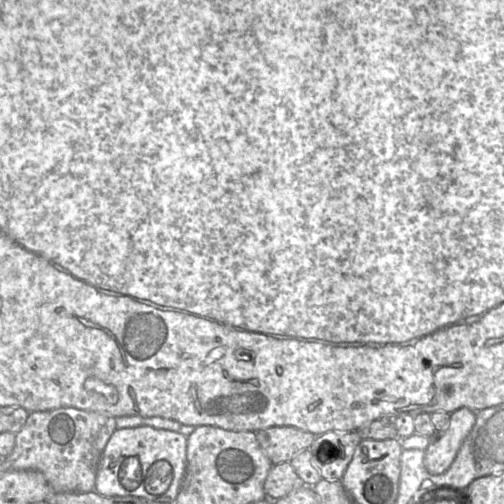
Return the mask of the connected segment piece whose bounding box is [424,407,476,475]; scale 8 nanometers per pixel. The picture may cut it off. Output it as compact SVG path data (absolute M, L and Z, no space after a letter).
M466 407L450 414L447 428L436 432L425 450L424 465L429 473L438 475L449 469L475 421L476 412Z

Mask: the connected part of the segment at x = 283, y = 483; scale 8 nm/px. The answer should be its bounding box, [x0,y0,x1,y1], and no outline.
[264,462,305,501]

